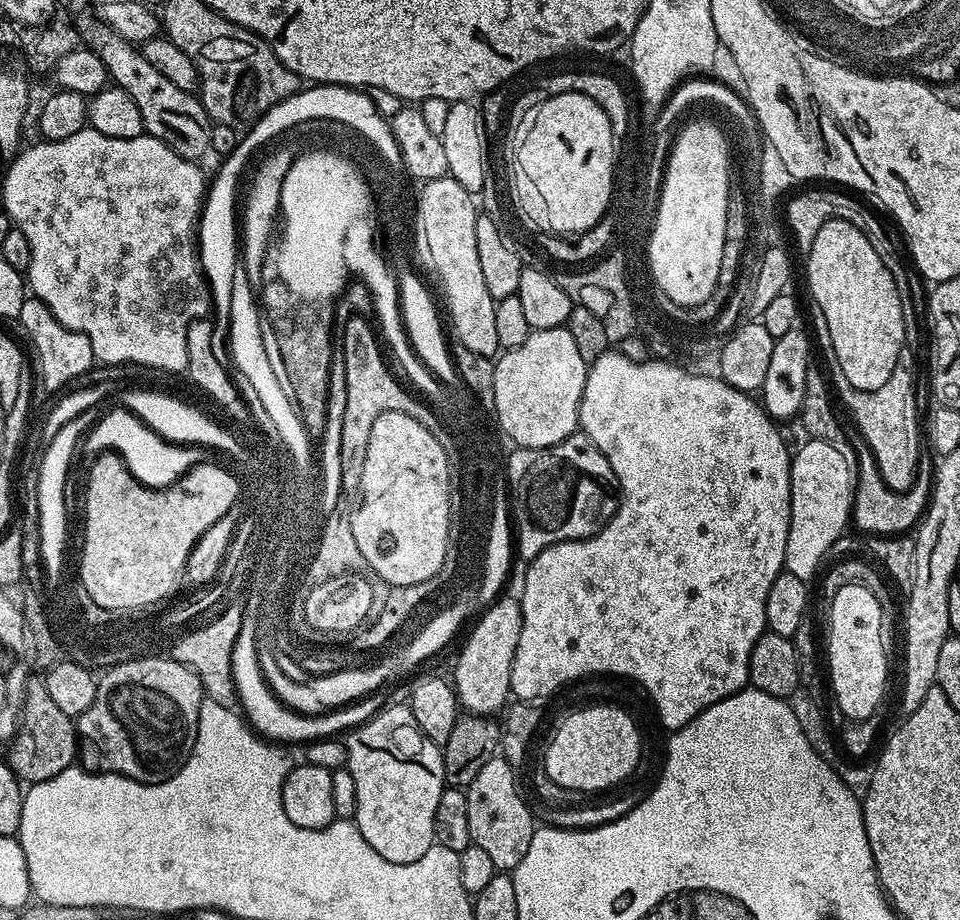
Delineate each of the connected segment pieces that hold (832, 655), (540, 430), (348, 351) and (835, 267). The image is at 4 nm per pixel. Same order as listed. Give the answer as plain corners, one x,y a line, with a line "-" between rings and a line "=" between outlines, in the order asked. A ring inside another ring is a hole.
843,584
838,591
831,593
832,609
828,612
828,676
832,679
832,696
836,699
836,704
840,707
840,712
849,721
870,719
877,715
880,703
884,700
884,687
888,684
888,648
884,645
884,616
886,610
878,602
878,598
874,598
874,594
870,594
870,590
866,590
866,586
861,584
=
558,326
554,328
533,329
532,333
527,336
526,341
522,342
520,347
507,349
493,365
491,374
494,378
494,402
496,410
496,418
498,420
498,427
503,435
517,447
532,448
541,451
547,450
556,444
560,444
566,439
571,439
573,434
579,427
580,418
580,402
582,390
585,388
585,378
587,376
588,362
582,358
582,354
578,351
578,346
575,345
574,338
571,337
570,332
566,326
=
352,316
349,320
343,321
342,328
344,328
344,345
342,345
342,351
347,358
346,364
346,411
342,413
342,447
340,452
338,453
338,458
340,459
340,465
342,466
342,478
340,479
340,493
339,493
339,501
345,506
348,501
357,501
359,494
360,494
360,483
362,482
362,466
366,462
366,446
370,442
370,430
374,430
374,422
378,417
381,416
384,412
401,412
402,414
406,414
410,418
414,418
416,422
427,423
430,420
430,416
432,414
431,410
427,408
425,401
423,399
417,398
415,400
414,397
411,396
410,393
407,392
406,389
403,388
402,385
399,384
398,381
392,377
392,372
388,369
388,364
384,361
384,356
380,353
380,348
382,350
381,341
378,339
378,332
375,327
371,324
368,325
369,321
362,316
=
844,218
827,220
818,230
818,234
814,234
814,242
807,245
808,252
808,292
812,295
812,300
817,304
818,312
824,316
828,325
830,325
830,339
834,342
834,351
838,353
838,362
842,366
842,374
846,374
851,386
857,387
858,390
870,391
878,389
878,386
886,384
886,380
890,378
890,374
896,369
899,352
906,347
904,338
904,330
906,321
904,319
904,311
902,310
902,298
898,294
898,286
896,279
890,274
890,270
884,265
884,258
876,253
876,245
873,241
866,238
866,234
860,228
859,223
852,224

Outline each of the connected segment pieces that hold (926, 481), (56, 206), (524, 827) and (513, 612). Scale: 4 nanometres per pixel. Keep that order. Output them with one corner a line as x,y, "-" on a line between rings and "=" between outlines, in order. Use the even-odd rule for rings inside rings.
849,431
846,436
846,444
854,457
856,478
856,497
852,500
851,523
857,524
862,531
868,532
869,537
894,536
915,529
920,524
921,517
930,503
934,483
933,461
928,461
928,458
921,459
915,484
907,492
896,492
890,486
886,486
876,465
874,454
860,431
=
86,126
82,130
78,130
78,134
70,134
70,138
62,138
61,140
44,140
40,144
32,144
23,149
7,165
8,173
4,176
4,204
3,211
8,213
8,217
12,220
13,225
22,230
22,234
26,234
26,239
30,241
30,266
26,273
26,284
30,289
31,295
35,299
43,302
45,306
54,314
54,318
58,318
58,322
62,322
62,326
66,326
72,332
84,332
86,338
90,338
90,346
94,350
96,360
104,364
141,364
144,370
159,370
164,374
183,373
188,367
186,362
186,330
190,326
190,322
205,319
209,315
212,308
212,293
208,286
208,277
204,275
202,262
200,261
199,242
197,240
197,228
200,224
200,211
204,204
206,193
206,181
199,163
194,160
187,160
179,156
173,148
166,146
166,142
162,142
158,138
150,135
142,135
138,138
110,138
106,134
102,134
98,130
94,130
91,126
=
493,758
478,770
474,782
466,789
468,809
470,810
470,834
472,844
484,851
484,856
493,864
496,870
511,870
526,858
526,850
530,850
530,838
534,831
532,824
532,812
528,809
526,801
520,797
520,788
516,785
517,769
514,769
503,758
=
501,595
483,609
476,629
468,636
460,657
456,660
456,698
465,713
491,717
509,703
512,683
512,663
518,650
518,638
522,630
522,610
515,595

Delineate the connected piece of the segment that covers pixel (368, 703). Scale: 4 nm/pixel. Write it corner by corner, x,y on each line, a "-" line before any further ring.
248,616
248,620
241,620
238,638
234,642
232,673
236,683
238,704
247,723
261,737
272,742
284,742
280,740
307,742
318,740
322,736
335,737
337,735
336,724
338,727
344,728
343,730
351,730
356,725
363,724
371,716
375,716
386,704
386,700
383,700
380,694
373,694
365,696
362,700
346,704
342,708
337,708
335,711
323,712
321,716
306,716
302,712
297,712
295,708
287,708
277,696
265,672
260,669
258,646
255,642
255,636
252,635
252,616

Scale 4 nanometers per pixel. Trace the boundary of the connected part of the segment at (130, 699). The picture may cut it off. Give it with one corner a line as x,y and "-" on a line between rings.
149,654
141,659
113,664
103,674
105,674
104,677
99,677
96,680
96,697
94,698
94,702
81,716
75,717
74,720
76,725
76,739
78,741
79,763
89,772
117,772
120,776
137,780
143,784
161,784
164,780
169,780
188,761
188,756
192,753
192,747
196,741
196,731
198,730
200,706
206,699
204,687
200,685
200,680
194,674
194,670
182,666
177,660
163,660
156,654

